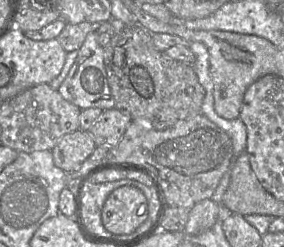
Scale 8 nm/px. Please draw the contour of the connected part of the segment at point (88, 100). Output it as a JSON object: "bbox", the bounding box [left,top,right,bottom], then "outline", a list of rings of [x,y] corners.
{"bbox":[58,21,116,110],"outline":[[[105,21],[97,31],[87,35],[83,45],[78,50],[79,54],[74,65],[58,89],[58,92],[65,100],[76,105],[81,110],[89,108],[108,110],[116,107],[106,74],[104,48],[98,42],[99,35],[102,33],[107,32],[111,36],[111,27],[110,21]]]}

